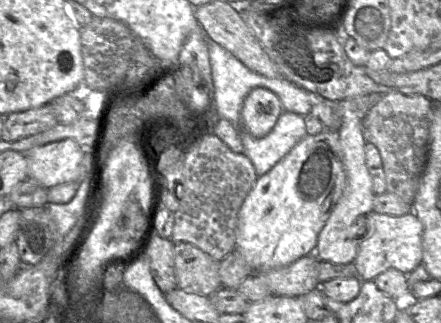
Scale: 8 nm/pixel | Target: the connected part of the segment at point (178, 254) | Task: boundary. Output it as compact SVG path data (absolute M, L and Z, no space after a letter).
M190 243L174 245L177 287L187 293L209 296L222 287L220 261Z

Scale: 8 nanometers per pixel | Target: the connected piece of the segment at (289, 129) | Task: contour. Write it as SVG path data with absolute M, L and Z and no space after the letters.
M283 110L274 128L262 138L248 133L242 120L238 133L258 177L271 170L307 135L304 117Z

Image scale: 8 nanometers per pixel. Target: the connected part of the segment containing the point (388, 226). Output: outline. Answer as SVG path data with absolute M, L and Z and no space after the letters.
M373 211L365 215L365 217L368 219L370 226L373 226L373 233L360 244L353 262L358 271L358 277L362 281L374 280L388 269L397 269L408 275L422 264L423 224L415 213L410 212L403 216L391 216Z

